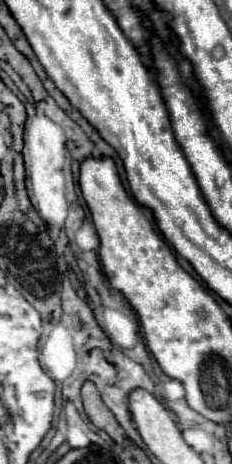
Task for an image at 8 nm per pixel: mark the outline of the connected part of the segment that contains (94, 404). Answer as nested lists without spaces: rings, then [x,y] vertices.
[[[85,382],[83,388],[81,388],[81,398],[83,398],[83,408],[85,408],[85,414],[87,418],[99,428],[99,430],[105,430],[113,442],[117,444],[123,444],[127,442],[127,434],[125,430],[119,426],[119,422],[115,420],[115,416],[111,414],[111,410],[103,404],[101,396],[99,396],[99,390],[93,382]]]

